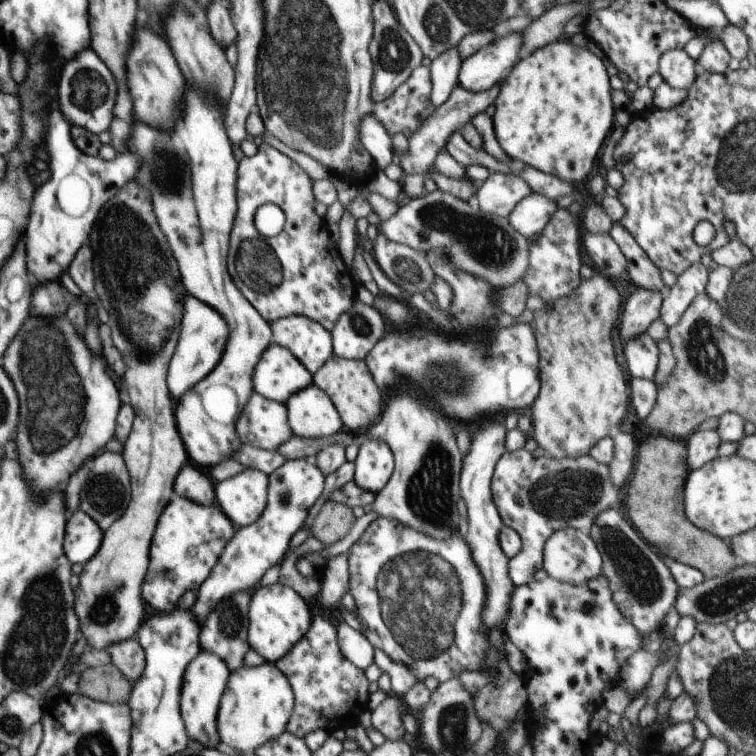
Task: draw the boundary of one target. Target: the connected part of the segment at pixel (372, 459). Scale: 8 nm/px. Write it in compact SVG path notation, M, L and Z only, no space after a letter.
M366 438L362 443L353 464L355 484L368 492L380 492L394 472L390 448L383 441L372 438Z

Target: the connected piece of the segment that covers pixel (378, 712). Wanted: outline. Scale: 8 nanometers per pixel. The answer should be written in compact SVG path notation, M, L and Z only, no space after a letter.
M388 694L387 698L370 711L372 728L380 732L387 740L404 739L406 728L402 716L408 712L401 698Z

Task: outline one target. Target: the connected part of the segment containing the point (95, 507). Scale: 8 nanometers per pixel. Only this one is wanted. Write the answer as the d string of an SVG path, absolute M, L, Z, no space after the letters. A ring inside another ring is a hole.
M103 452L91 461L86 484L80 492L79 508L92 518L104 532L121 519L131 500L131 478L121 454Z

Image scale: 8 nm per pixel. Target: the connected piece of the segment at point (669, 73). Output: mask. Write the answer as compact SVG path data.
M683 49L668 50L658 62L658 73L673 88L689 90L696 80L697 62Z

